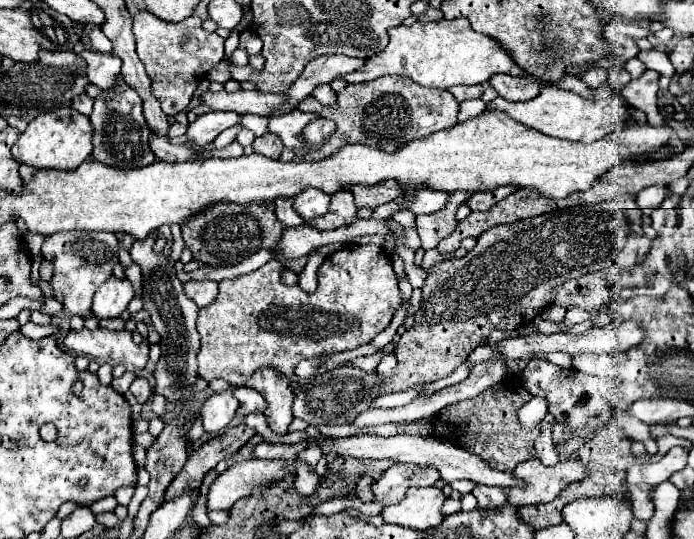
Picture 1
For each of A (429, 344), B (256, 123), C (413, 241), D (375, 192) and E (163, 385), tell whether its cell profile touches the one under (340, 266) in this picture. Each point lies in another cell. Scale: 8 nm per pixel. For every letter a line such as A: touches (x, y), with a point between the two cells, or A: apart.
A: apart
B: apart
C: apart
D: apart
E: touches (200, 341)

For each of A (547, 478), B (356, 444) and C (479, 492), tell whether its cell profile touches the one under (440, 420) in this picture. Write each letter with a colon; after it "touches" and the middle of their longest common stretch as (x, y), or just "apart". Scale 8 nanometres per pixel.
A: touches (522, 462)
B: touches (468, 452)
C: apart

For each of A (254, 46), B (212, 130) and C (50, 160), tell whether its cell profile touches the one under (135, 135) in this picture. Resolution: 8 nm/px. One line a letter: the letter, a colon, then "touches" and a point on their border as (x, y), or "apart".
A: apart
B: apart
C: touches (92, 135)

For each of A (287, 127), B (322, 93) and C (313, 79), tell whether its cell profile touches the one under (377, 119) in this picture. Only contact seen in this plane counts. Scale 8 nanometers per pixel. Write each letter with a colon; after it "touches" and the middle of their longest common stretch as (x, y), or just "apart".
A: touches (308, 111)
B: touches (324, 104)
C: touches (305, 98)

